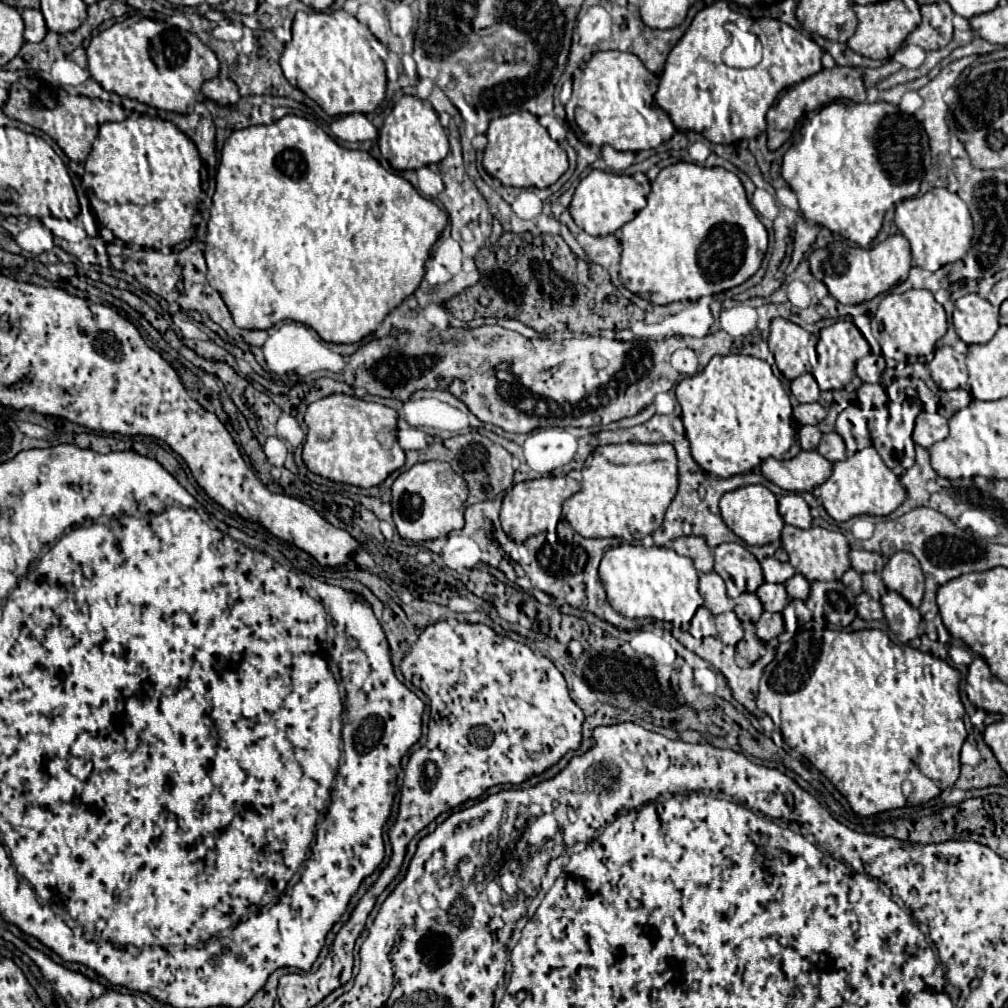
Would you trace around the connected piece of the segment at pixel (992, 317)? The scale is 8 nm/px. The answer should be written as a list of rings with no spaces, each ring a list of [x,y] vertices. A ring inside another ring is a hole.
[[[967,294],[955,302],[953,326],[965,344],[985,344],[999,328],[999,312],[979,294]]]

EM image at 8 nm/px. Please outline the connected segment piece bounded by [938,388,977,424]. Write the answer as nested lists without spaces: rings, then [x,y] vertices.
[[[971,388],[969,390],[956,389],[950,392],[941,393],[941,398],[938,404],[938,412],[949,420],[963,408],[967,408],[974,399],[971,396]]]

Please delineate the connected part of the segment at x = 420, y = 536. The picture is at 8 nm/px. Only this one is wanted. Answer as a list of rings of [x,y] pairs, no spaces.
[[[421,462],[413,468],[401,472],[393,482],[393,520],[401,538],[411,542],[425,542],[443,538],[453,530],[461,530],[465,520],[465,500],[467,500],[467,484],[461,476],[457,476],[449,464],[445,462]]]

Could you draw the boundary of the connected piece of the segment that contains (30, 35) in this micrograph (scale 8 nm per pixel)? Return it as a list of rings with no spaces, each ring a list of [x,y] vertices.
[[[23,10],[23,22],[25,22],[25,40],[27,42],[41,42],[47,34],[47,26],[43,20],[43,14],[39,10]]]

